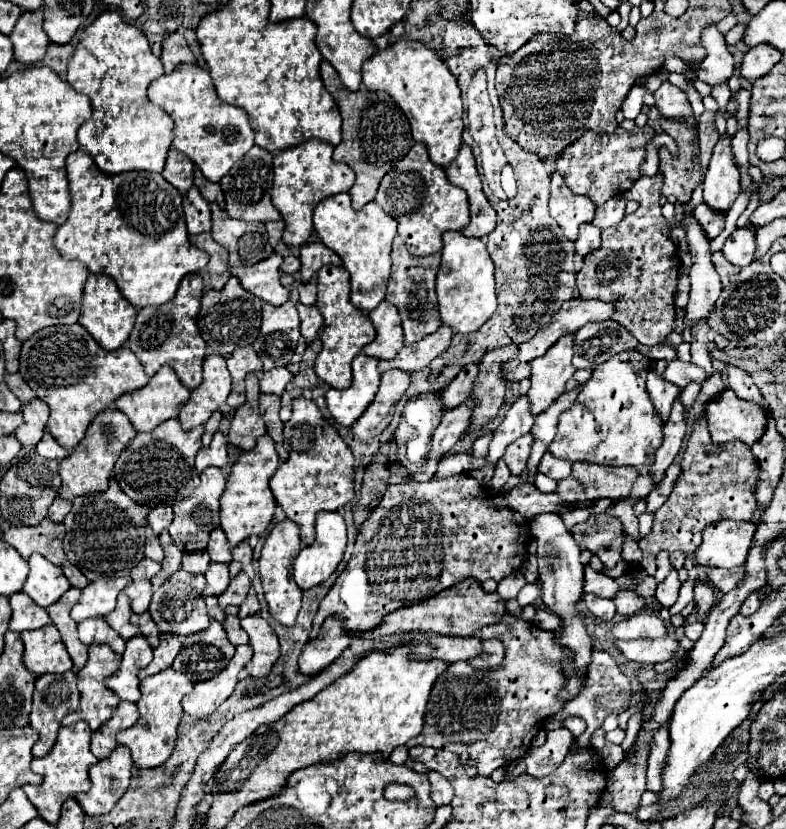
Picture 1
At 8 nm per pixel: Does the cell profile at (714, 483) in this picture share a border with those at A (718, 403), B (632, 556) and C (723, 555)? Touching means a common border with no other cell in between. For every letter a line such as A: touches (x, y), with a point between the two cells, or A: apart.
A: touches (724, 442)
B: touches (639, 547)
C: touches (711, 525)

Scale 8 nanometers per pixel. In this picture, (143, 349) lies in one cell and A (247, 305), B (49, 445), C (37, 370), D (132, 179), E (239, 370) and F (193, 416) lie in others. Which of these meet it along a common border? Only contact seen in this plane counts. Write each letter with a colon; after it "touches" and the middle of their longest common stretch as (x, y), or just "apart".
A: touches (196, 322)
B: apart
C: touches (139, 361)
D: touches (172, 298)
E: apart
F: touches (202, 373)

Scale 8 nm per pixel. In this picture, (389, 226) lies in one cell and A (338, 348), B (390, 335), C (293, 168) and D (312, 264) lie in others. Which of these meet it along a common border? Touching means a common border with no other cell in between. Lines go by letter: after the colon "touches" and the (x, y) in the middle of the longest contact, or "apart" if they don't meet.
A: touches (350, 290)
B: touches (376, 306)
C: touches (320, 202)
D: touches (333, 251)

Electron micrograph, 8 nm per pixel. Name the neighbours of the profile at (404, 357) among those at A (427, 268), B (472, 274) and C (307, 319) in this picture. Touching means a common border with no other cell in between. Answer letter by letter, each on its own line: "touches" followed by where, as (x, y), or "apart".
A: touches (424, 338)
B: touches (449, 327)
C: apart

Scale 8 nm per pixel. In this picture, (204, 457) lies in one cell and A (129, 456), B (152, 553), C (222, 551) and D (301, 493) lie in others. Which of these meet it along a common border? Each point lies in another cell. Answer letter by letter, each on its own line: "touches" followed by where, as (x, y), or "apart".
A: touches (194, 461)
B: apart
C: apart
D: apart

